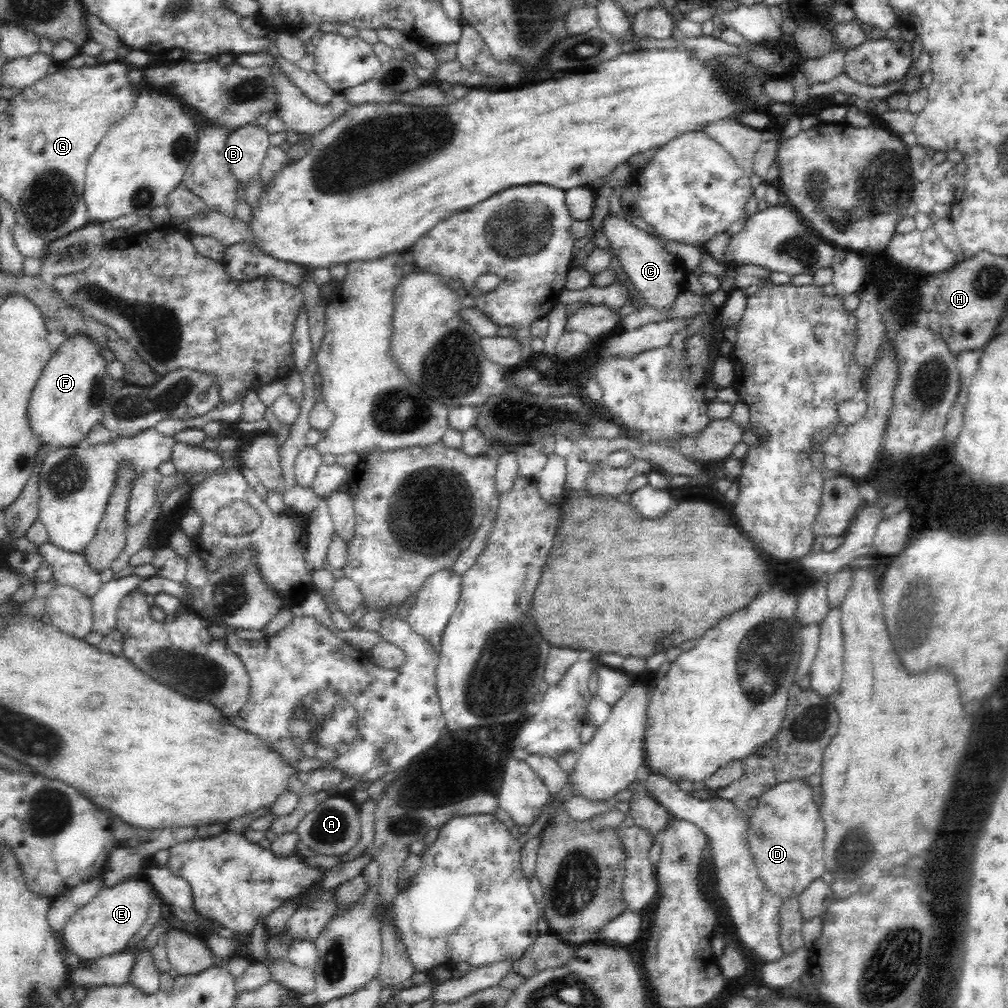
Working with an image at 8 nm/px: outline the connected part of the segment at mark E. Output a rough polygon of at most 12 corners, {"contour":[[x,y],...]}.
{"contour":[[146,880],[104,887],[70,916],[82,960],[122,951],[156,894]]}

